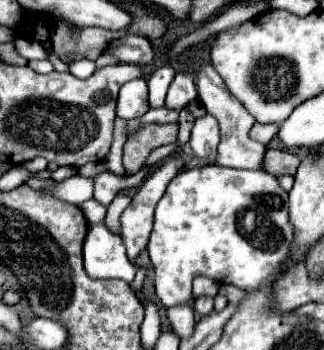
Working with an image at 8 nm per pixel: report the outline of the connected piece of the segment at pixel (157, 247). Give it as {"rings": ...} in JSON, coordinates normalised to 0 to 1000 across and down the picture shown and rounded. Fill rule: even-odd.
{"rings":[[[688,474],[583,480],[522,520],[509,560],[491,571],[478,600],[460,731],[478,766],[485,851],[515,880],[583,863],[590,811],[608,789],[639,789],[682,811],[781,829],[880,760],[898,691],[904,646],[886,617],[886,549],[861,531],[849,503],[818,486],[725,486]],[[818,566],[861,566],[867,594],[824,594]]]}

